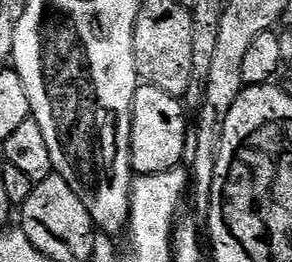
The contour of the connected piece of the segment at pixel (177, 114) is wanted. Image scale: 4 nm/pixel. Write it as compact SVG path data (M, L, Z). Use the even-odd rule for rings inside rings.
M138 85L133 101L133 127L131 128L131 160L133 173L158 174L178 169L184 156L184 138L187 110L182 99L173 98L154 86Z

